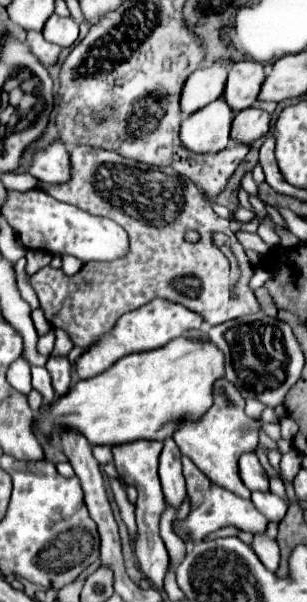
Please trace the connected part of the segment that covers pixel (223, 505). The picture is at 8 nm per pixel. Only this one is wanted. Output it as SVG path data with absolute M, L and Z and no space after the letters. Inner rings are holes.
M211 486L207 500L197 510L191 510L187 520L177 524L189 530L195 540L201 540L223 526L235 526L249 534L263 534L269 520L253 506L251 500L233 496L225 488Z

